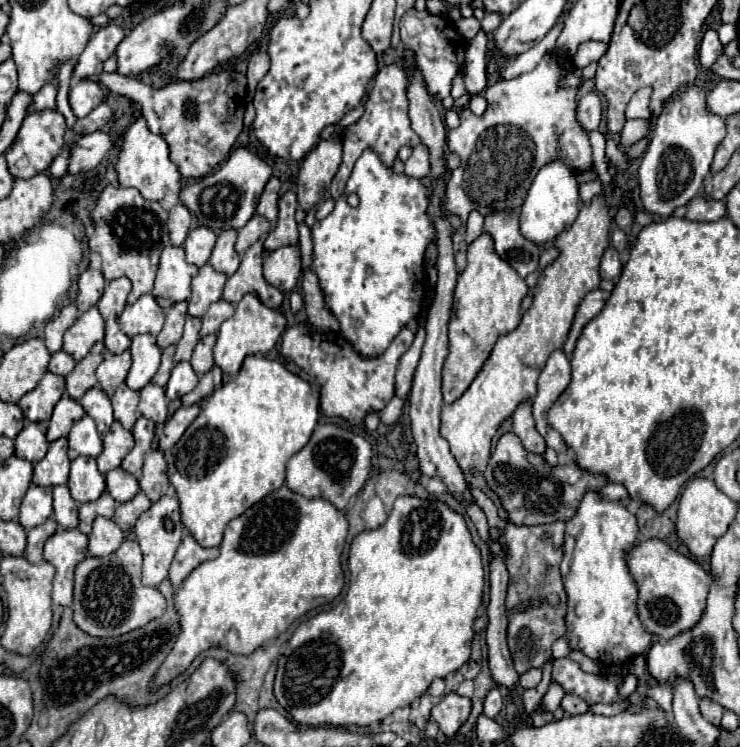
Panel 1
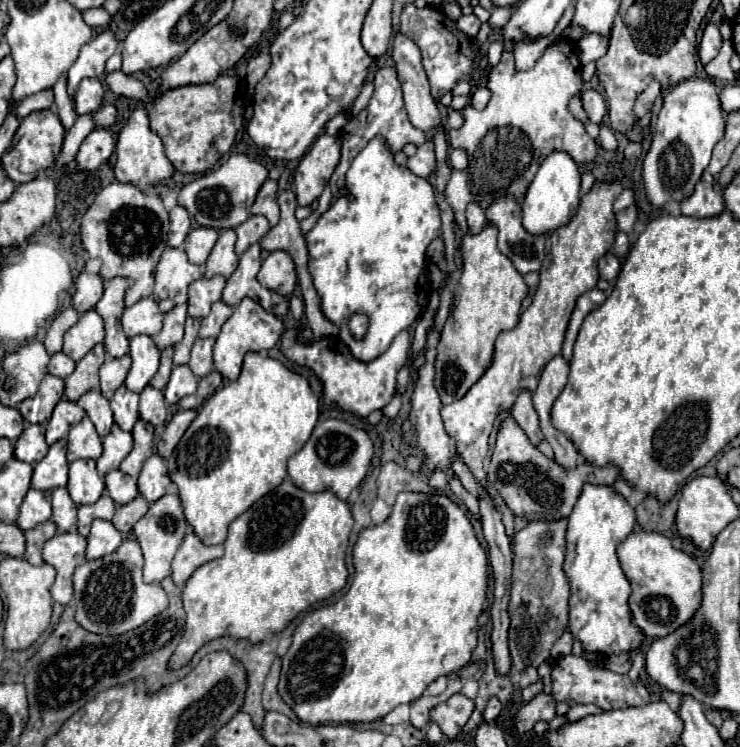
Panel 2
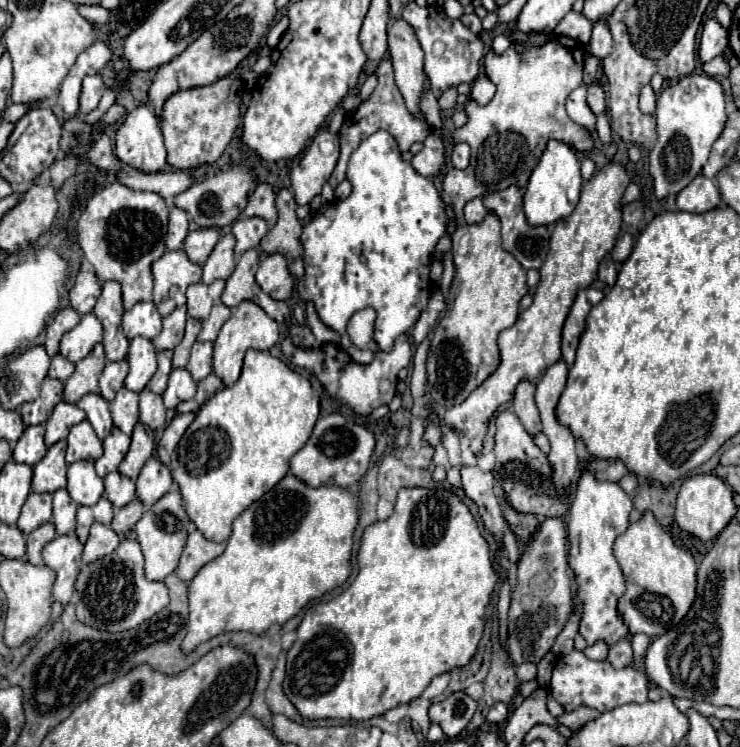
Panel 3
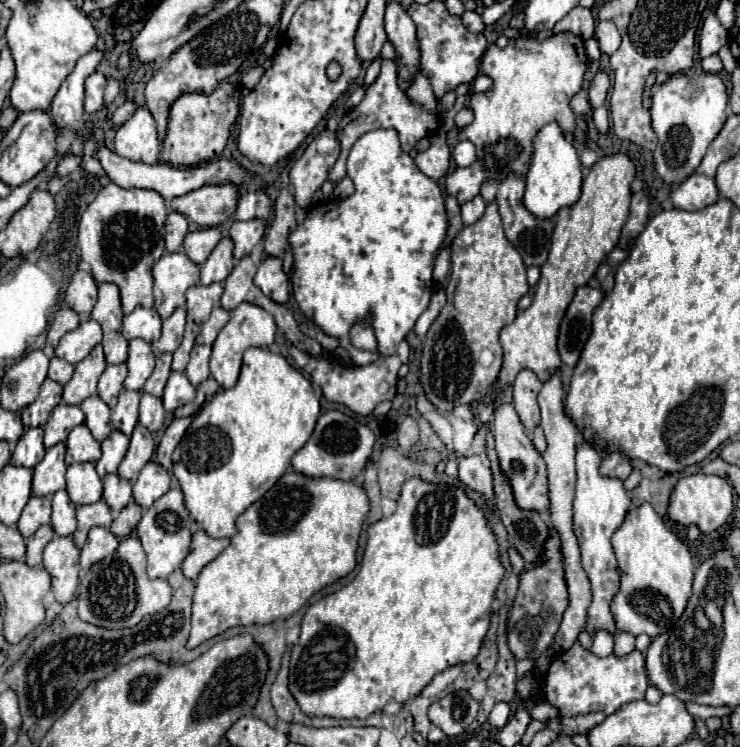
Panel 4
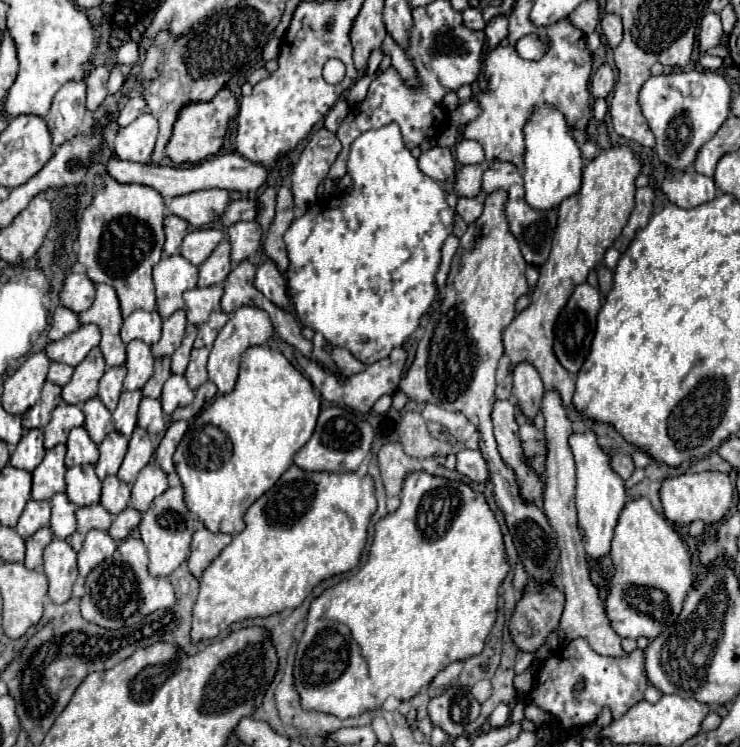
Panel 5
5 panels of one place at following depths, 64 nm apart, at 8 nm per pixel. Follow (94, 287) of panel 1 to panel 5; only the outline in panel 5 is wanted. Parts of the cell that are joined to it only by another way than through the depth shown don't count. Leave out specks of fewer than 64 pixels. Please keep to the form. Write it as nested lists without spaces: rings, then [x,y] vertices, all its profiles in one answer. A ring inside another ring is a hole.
[[[70,272],[64,278],[64,286],[60,290],[60,302],[62,306],[70,308],[72,312],[84,312],[94,302],[94,282],[82,272],[74,274]]]

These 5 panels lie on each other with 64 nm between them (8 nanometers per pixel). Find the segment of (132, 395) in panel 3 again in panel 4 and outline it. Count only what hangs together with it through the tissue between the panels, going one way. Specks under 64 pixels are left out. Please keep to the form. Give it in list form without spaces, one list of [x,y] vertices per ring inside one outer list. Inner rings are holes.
[[[122,390],[118,396],[118,404],[112,408],[112,426],[126,436],[130,436],[134,426],[138,424],[138,402],[140,392]]]

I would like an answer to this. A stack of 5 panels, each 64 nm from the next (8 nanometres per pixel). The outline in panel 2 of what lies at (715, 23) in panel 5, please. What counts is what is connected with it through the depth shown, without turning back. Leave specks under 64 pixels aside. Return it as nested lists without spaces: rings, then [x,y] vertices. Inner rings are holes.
[[[708,24],[702,36],[702,42],[698,46],[698,56],[702,64],[708,64],[722,48],[722,36],[716,24]]]

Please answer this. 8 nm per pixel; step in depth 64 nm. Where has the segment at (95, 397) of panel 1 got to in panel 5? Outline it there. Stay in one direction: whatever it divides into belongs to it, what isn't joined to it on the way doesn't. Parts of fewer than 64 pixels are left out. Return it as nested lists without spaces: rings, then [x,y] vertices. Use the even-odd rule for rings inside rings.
[[[92,398],[88,402],[82,404],[82,412],[86,414],[86,422],[84,422],[84,428],[88,430],[90,438],[100,444],[112,430],[112,416],[108,412],[108,408],[98,400],[98,398]]]

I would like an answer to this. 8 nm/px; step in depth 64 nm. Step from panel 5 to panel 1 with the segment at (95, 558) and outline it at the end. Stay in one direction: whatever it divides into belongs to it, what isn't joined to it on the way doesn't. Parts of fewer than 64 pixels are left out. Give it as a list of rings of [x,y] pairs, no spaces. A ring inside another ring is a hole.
[[[98,516],[92,524],[92,532],[88,534],[90,542],[88,542],[88,554],[90,556],[108,556],[114,550],[118,550],[118,546],[122,544],[124,536],[122,530],[116,526],[114,520],[110,518],[102,518]]]

